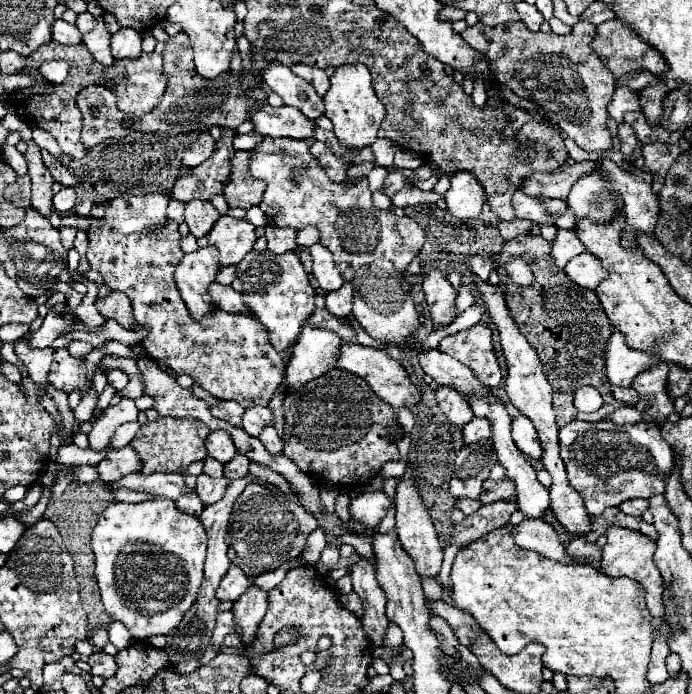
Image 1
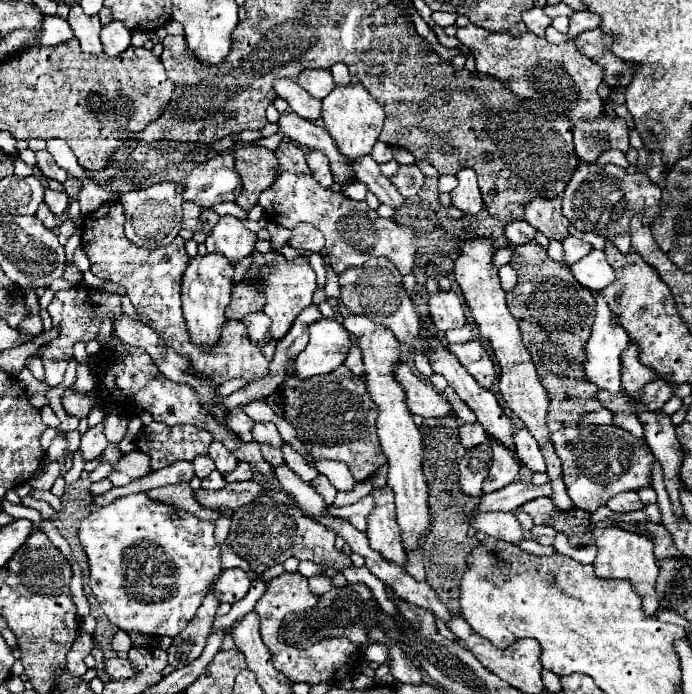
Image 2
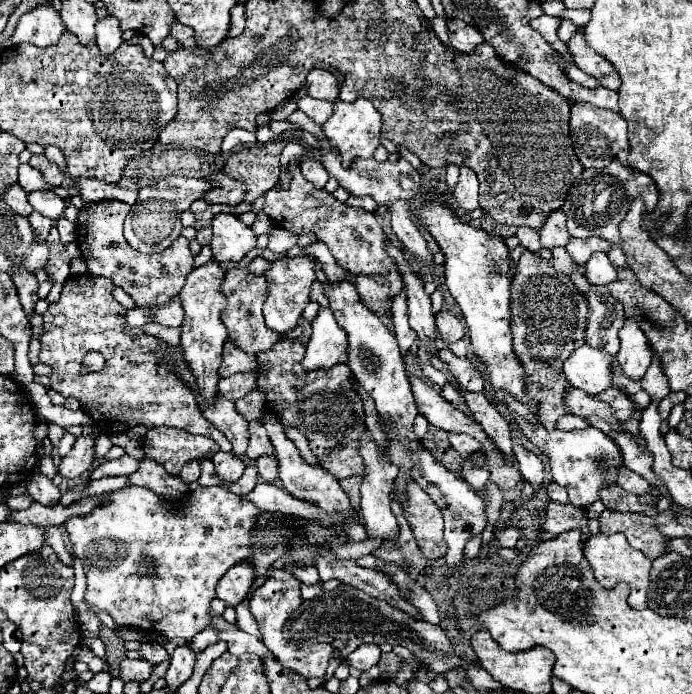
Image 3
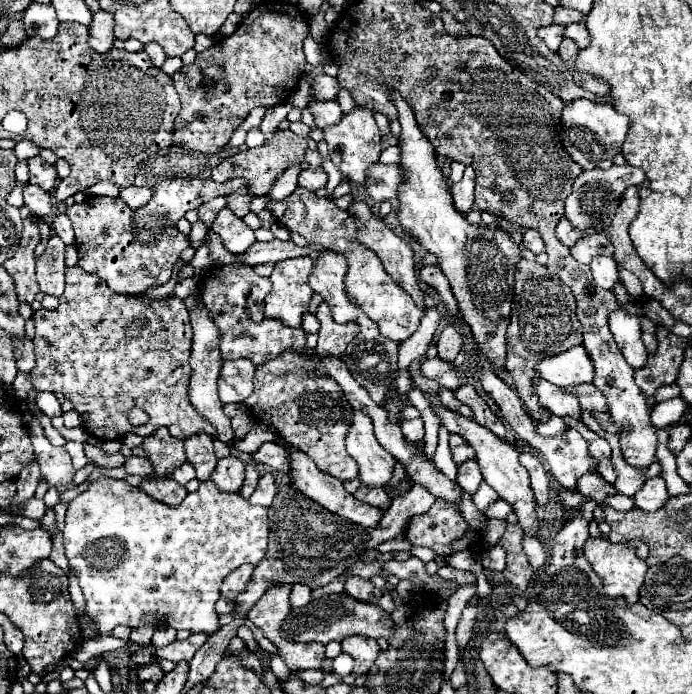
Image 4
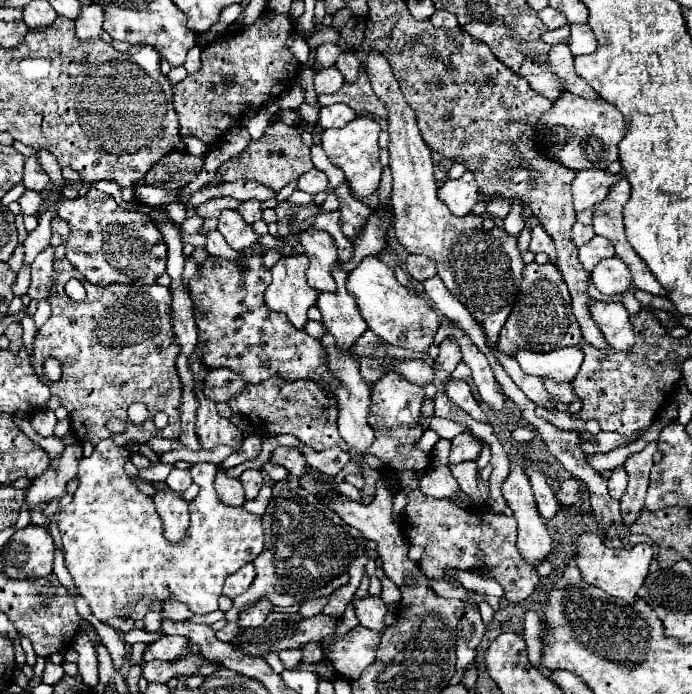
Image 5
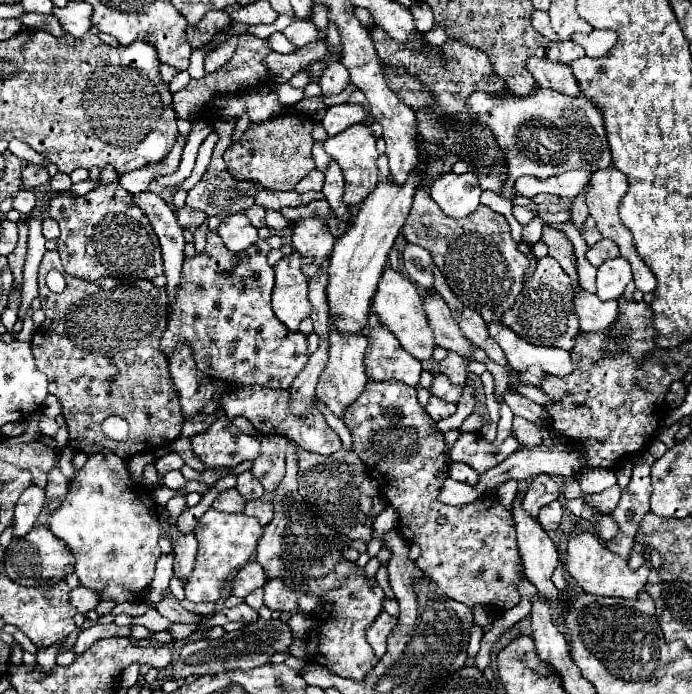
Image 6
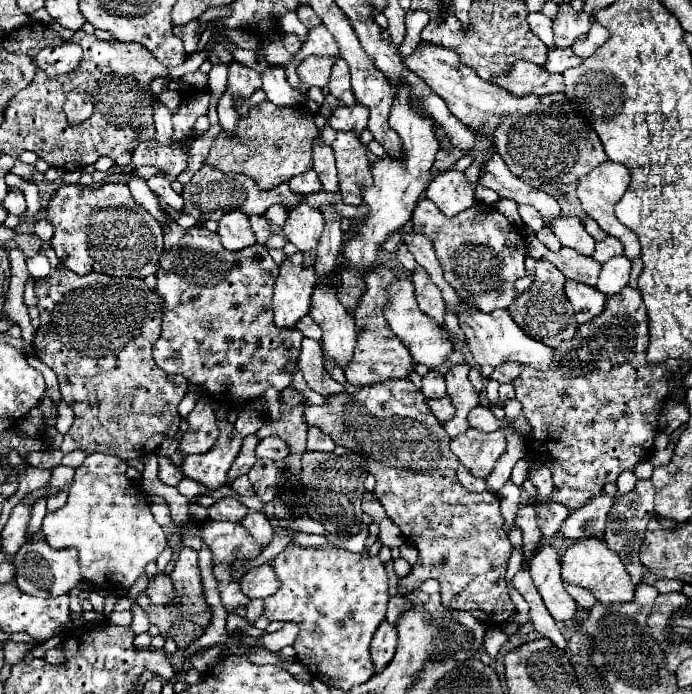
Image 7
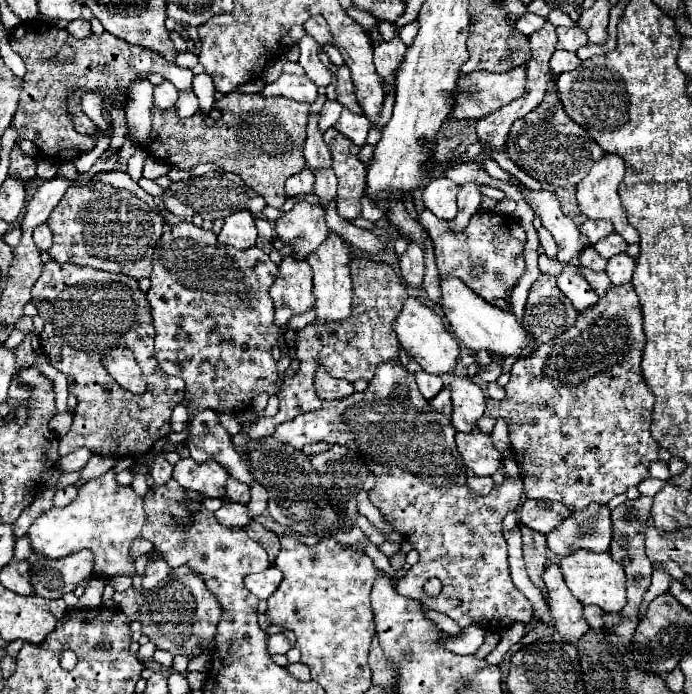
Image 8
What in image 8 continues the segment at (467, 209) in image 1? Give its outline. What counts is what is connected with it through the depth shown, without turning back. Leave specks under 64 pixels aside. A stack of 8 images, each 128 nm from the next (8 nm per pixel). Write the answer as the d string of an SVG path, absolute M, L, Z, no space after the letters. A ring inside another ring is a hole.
M446 176L434 178L422 192L422 202L428 210L432 210L436 216L444 218L444 220L452 220L456 218L456 192L458 192L458 184L452 182Z

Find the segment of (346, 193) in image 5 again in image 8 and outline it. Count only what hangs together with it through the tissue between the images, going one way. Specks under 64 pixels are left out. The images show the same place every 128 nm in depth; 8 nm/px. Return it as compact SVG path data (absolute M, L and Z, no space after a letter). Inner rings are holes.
M310 114L308 120L308 138L304 146L304 158L310 170L326 170L332 168L332 152L328 150L326 142L322 140L322 132L318 130L318 116Z

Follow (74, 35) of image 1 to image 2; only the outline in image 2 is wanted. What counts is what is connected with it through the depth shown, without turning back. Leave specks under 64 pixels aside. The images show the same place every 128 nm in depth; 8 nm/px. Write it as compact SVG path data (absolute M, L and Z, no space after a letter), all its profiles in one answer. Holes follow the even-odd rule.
M44 16L44 26L40 32L40 40L38 40L40 46L58 46L72 38L74 34L66 20L62 20L60 16Z

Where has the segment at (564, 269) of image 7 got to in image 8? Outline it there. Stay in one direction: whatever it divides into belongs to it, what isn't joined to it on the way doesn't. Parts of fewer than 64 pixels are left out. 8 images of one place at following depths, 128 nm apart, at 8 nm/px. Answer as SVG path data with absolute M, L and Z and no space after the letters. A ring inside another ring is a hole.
M540 254L538 258L538 266L542 273L552 274L558 276L564 268L564 264L557 259L551 259L546 254ZM578 266L580 274L584 280L588 280L588 284L596 290L596 294L602 298L606 294L606 290L610 288L610 280L606 276L606 272L594 272L594 270L588 270L586 266Z

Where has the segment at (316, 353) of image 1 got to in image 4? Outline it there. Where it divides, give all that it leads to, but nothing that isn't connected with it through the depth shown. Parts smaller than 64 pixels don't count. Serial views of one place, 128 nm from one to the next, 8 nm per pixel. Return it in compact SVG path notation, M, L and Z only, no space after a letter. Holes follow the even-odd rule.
M322 302L318 306L316 312L318 320L320 320L320 330L318 330L318 346L316 352L320 356L336 356L336 358L344 358L346 346L354 340L354 336L358 334L358 326L356 324L338 324L334 322L330 308Z

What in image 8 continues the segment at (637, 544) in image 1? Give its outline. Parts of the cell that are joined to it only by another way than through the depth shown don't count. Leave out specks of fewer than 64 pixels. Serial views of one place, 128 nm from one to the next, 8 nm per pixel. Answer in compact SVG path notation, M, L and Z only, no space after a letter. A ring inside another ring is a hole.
M576 550L560 560L560 570L566 586L582 604L594 604L606 612L620 612L626 606L624 568L618 562L614 562L614 558L608 552L596 554L592 550Z

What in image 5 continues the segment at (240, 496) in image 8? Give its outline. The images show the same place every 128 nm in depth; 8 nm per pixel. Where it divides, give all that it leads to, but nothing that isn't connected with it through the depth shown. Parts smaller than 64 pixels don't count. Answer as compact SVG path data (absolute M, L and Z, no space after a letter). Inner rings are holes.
M244 470L242 476L240 476L240 482L242 482L244 490L246 490L246 498L252 500L252 498L258 496L258 490L260 490L264 478L262 478L260 470Z

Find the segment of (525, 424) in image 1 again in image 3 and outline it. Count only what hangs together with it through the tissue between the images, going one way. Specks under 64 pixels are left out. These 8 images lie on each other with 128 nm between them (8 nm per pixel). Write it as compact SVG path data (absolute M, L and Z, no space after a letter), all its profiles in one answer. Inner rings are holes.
M514 444L514 452L516 452L516 460L518 460L518 468L520 468L522 478L532 482L532 486L538 490L538 486L544 480L544 464L542 464L540 456L526 450L520 444Z

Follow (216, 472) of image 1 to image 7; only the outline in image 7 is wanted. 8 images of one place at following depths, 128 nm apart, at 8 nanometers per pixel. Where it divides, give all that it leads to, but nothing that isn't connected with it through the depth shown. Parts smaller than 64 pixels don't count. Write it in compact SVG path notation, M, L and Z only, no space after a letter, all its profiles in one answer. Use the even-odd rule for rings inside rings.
M160 456L158 462L160 462L160 474L158 474L158 476L160 476L160 480L162 480L164 484L176 486L176 484L184 478L184 474L178 470L178 466L174 466L174 464L170 462L170 458Z

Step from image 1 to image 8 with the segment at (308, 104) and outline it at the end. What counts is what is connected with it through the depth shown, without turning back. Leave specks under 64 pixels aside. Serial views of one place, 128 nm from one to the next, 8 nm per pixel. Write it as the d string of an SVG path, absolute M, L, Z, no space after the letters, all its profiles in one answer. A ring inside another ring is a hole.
M342 110L342 116L338 118L338 122L334 124L334 128L338 132L342 132L344 136L348 136L356 146L364 146L368 132L370 132L370 122L364 114L354 114L350 110Z

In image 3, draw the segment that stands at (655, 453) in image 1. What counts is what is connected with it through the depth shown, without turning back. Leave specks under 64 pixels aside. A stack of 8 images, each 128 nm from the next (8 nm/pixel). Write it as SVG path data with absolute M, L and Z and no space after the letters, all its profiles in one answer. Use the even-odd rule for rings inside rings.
M506 396L506 404L508 404L508 412L514 416L514 420L520 424L522 432L546 454L550 456L550 470L552 470L552 478L556 484L564 486L568 490L570 502L578 508L588 508L590 504L594 504L598 500L598 492L604 486L614 486L618 480L618 470L624 468L624 460L622 460L622 452L616 446L616 442L606 436L602 430L590 426L586 430L544 430L544 426L540 426L540 422L532 416L532 412L520 404L518 400L514 400L512 396Z

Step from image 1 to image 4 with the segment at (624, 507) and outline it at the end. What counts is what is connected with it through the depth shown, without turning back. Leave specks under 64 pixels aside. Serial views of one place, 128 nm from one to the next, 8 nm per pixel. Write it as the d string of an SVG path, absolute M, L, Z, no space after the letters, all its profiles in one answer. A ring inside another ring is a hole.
M584 474L578 480L578 490L580 494L596 500L598 504L604 504L604 500L608 496L616 496L616 488L612 484L608 484L600 474Z

